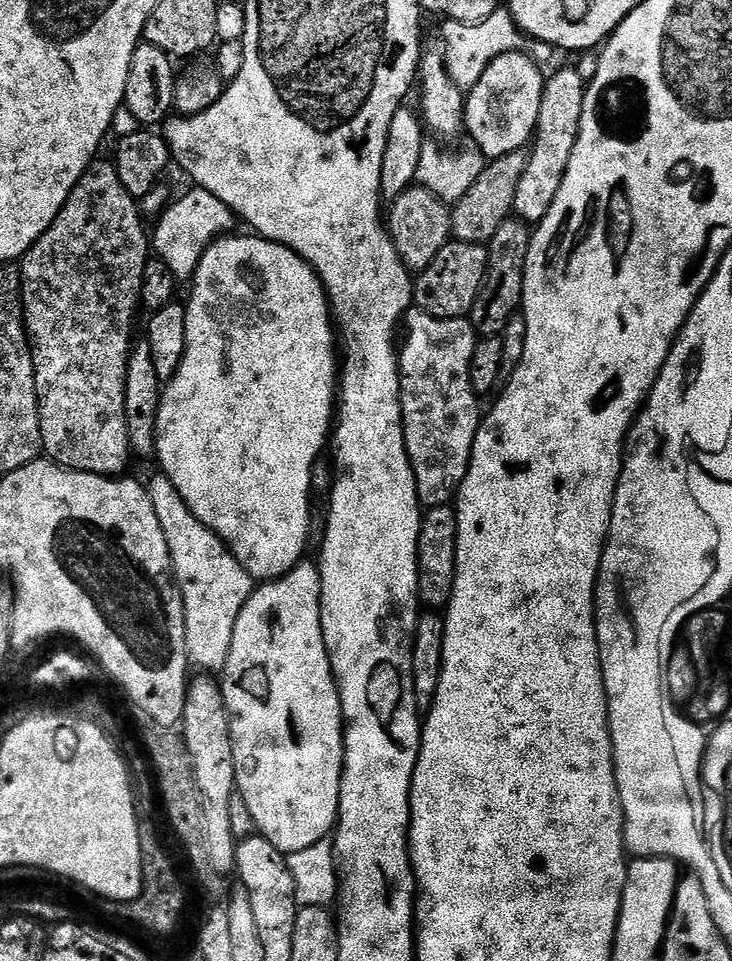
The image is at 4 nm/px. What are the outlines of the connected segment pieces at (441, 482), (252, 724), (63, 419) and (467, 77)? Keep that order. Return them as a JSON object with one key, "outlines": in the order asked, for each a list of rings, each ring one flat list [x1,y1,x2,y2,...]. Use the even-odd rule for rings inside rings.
{"outlines":[[[415,306,402,317,400,405,406,454,425,509,455,501,472,461,474,438,482,419,482,400,470,382,470,358,474,358,477,339,468,318,438,318]],[[298,563,277,580,270,580,253,587,246,606,242,606,242,614,238,614,238,622,234,622,234,642,230,642,230,658,226,658,226,666,219,681,232,731,236,791,239,796,246,798,246,807,250,809,250,818,254,818,256,832,265,836,279,852,285,854,306,850,306,846,314,846,319,840,328,840,333,835,340,814,340,783,344,773,344,715,340,691,332,673,332,663,328,657,328,647,322,630,320,570,315,563,308,563]],[[97,158,82,174,82,178,76,183,75,190,70,194,70,198,64,204,64,209,58,214,58,218,54,218,54,222,46,230,46,234,42,234,42,238,38,238,38,242,31,250,25,254,19,261,20,270,20,290,24,293,24,324,28,327,28,338,32,345,32,361,34,362,34,370,36,371,36,389,38,390,38,406,40,407,40,421,42,422,42,442,44,443,44,452,47,459,53,460,54,463,60,464,63,468,73,468,75,472,89,472,90,474,98,474,99,476,110,476,120,478,125,475,124,472,128,468,128,463,134,460,134,453,130,446,130,430,126,430,126,366,128,356,132,352,134,343,134,335,132,331,136,328,136,311,141,311,140,295,142,294,142,278,146,274,146,266,150,259,150,232,144,229,145,217,142,215,141,205,129,194,126,186,122,186,122,178,118,178,118,170,115,163,111,159,103,160]],[[498,10,494,14,490,14,490,18,486,18,486,22,463,24,453,20,444,20,442,26,444,26,444,44,442,43,444,61,450,78,462,90,473,88,482,78,486,66,490,66,490,62,494,62,494,58,507,52,521,52,524,56,530,57,535,64,541,66,547,66,554,56,554,49,549,44,536,40,533,36,524,35,514,22,514,18,506,10]]]}

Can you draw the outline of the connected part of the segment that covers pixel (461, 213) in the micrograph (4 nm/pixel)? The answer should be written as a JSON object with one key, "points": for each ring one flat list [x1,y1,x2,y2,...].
{"points":[[524,150,489,159,474,186,470,186,470,190,466,190,451,209,453,237,462,242,488,245,494,234,498,234,498,226,513,215,514,194,518,194,518,182,527,165,528,152]]}

